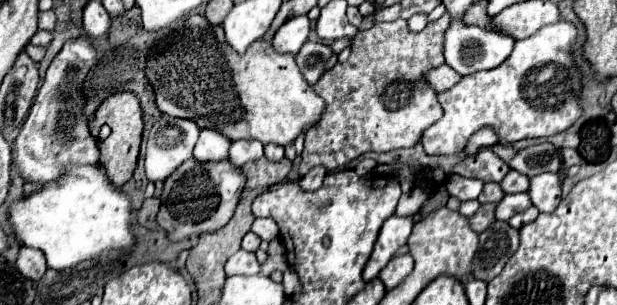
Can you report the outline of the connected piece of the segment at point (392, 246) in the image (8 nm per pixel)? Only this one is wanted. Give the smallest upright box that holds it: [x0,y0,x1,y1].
[362,214,414,282]

